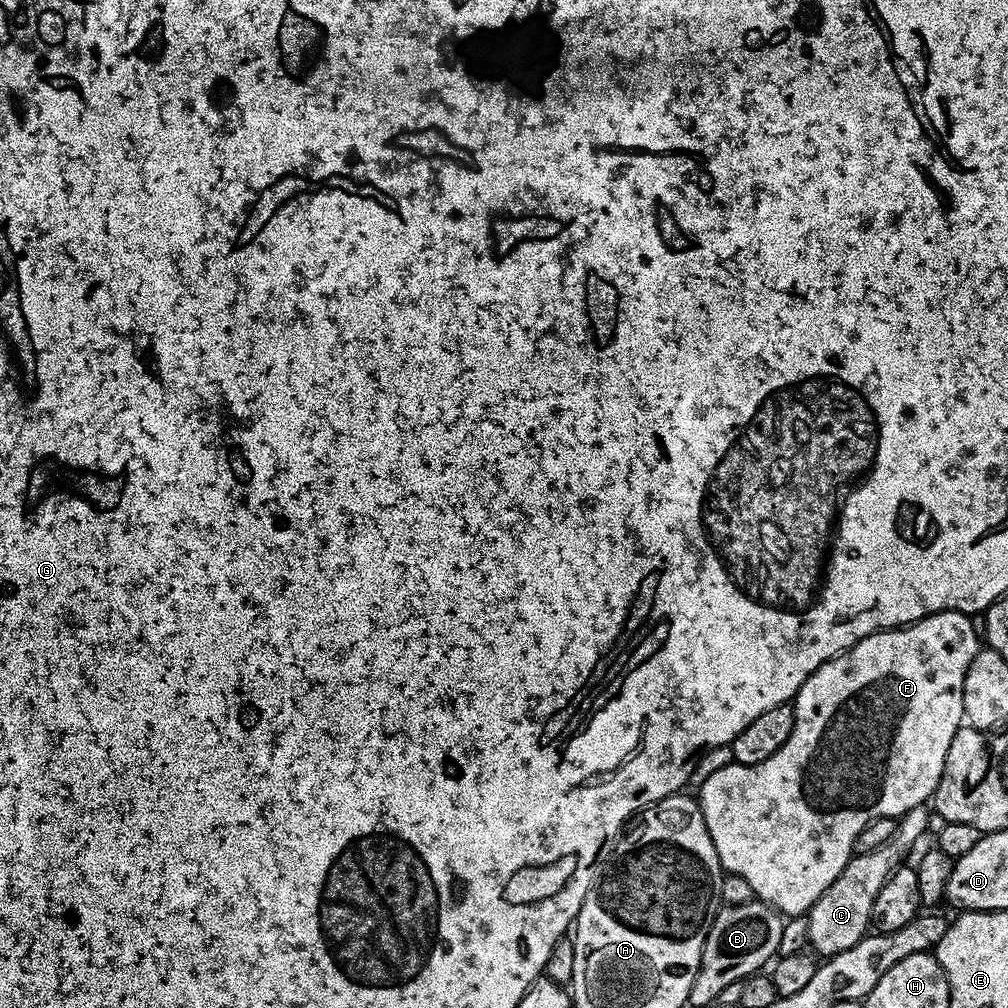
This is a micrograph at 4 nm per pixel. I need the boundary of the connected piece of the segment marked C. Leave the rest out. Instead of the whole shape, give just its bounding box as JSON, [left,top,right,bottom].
[807,806,929,958]

